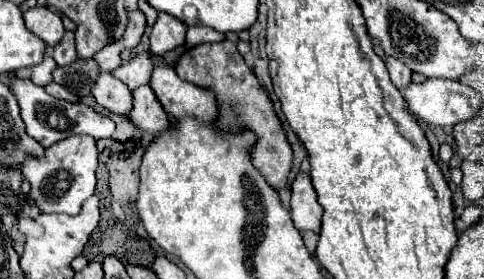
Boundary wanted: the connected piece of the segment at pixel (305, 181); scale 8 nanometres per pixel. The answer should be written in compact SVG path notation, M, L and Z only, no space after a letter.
M300 172L292 184L290 208L292 208L292 220L294 220L296 230L300 230L300 232L310 230L314 234L320 234L322 208L316 200L316 192L312 188L312 182L304 172Z

